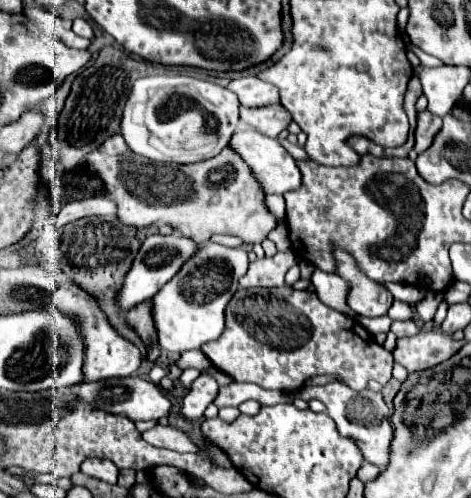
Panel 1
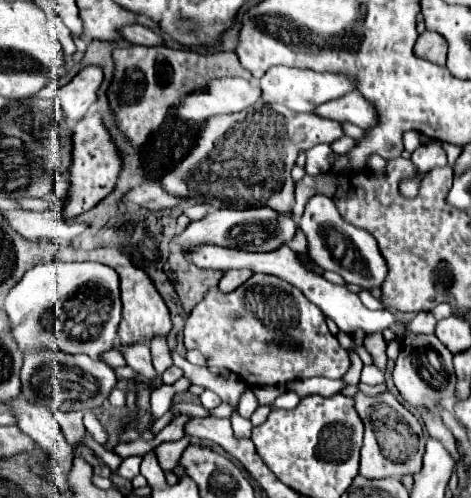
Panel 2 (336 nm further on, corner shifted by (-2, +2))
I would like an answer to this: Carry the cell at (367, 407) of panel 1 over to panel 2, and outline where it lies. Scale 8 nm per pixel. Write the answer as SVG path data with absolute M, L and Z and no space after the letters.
M356 393L356 411L364 421L364 447L360 461L360 475L366 479L386 479L386 477L404 477L414 475L422 469L422 423L416 415L412 415L392 393L384 395L364 395Z

